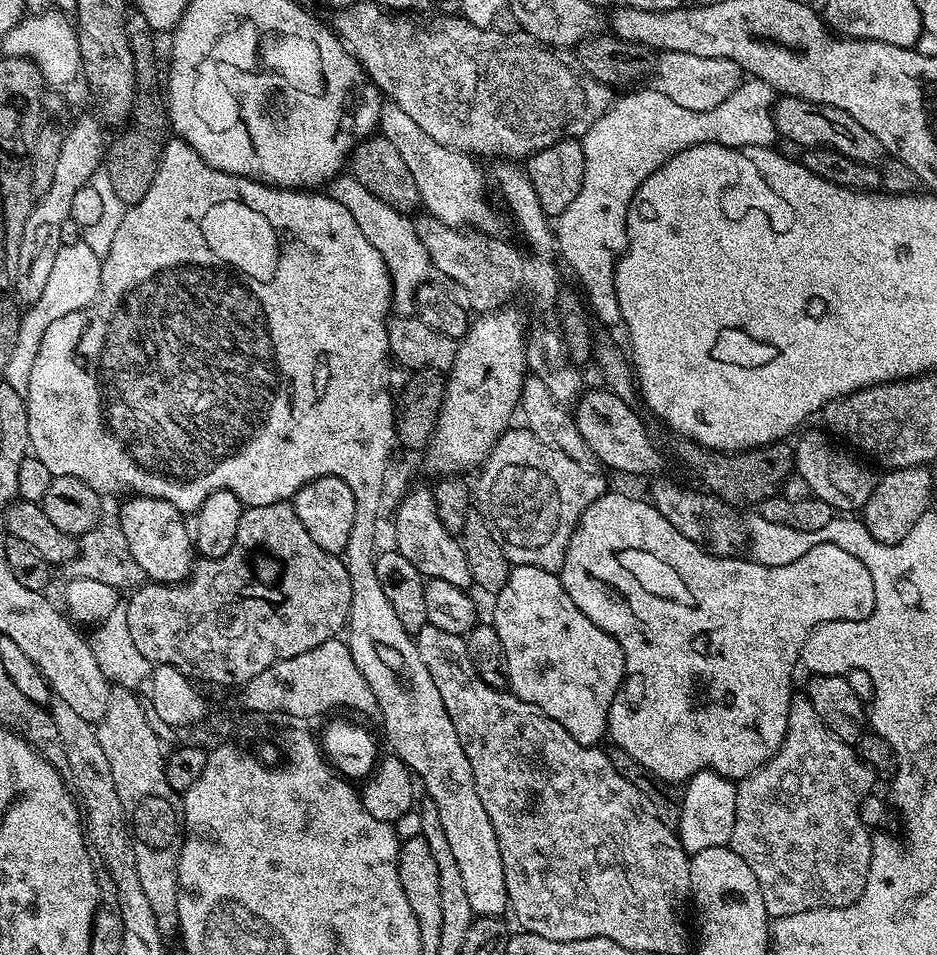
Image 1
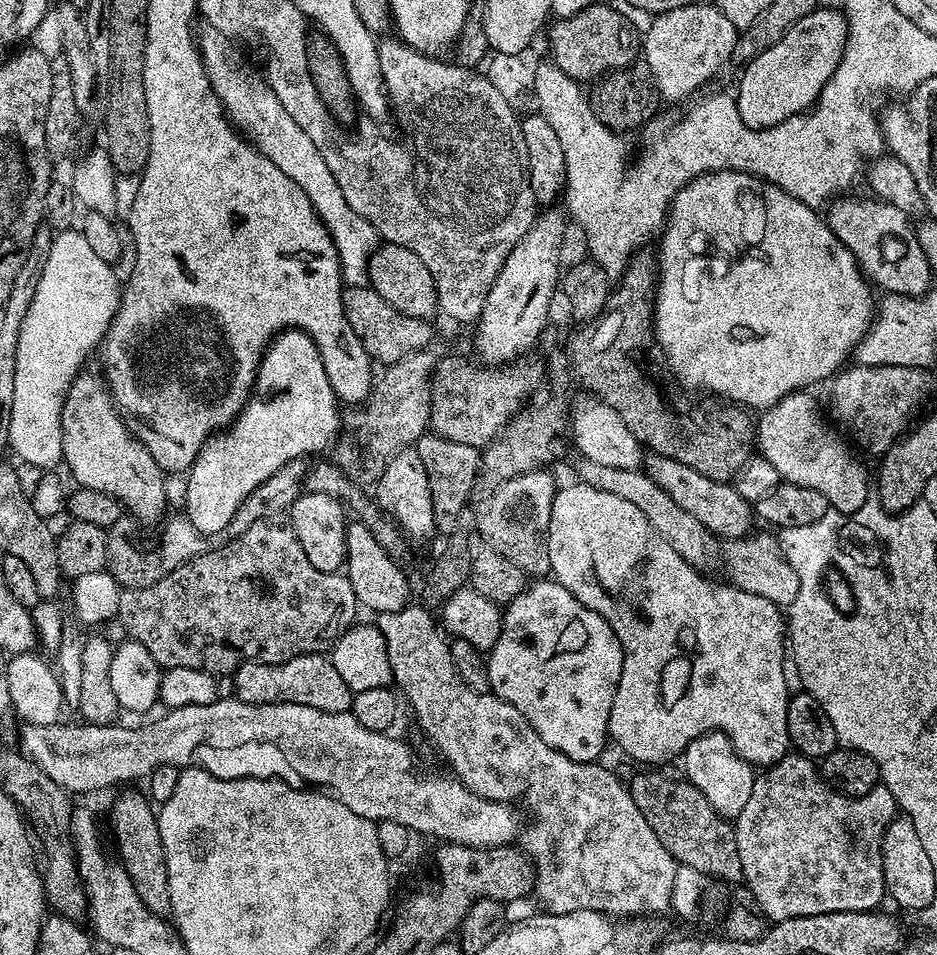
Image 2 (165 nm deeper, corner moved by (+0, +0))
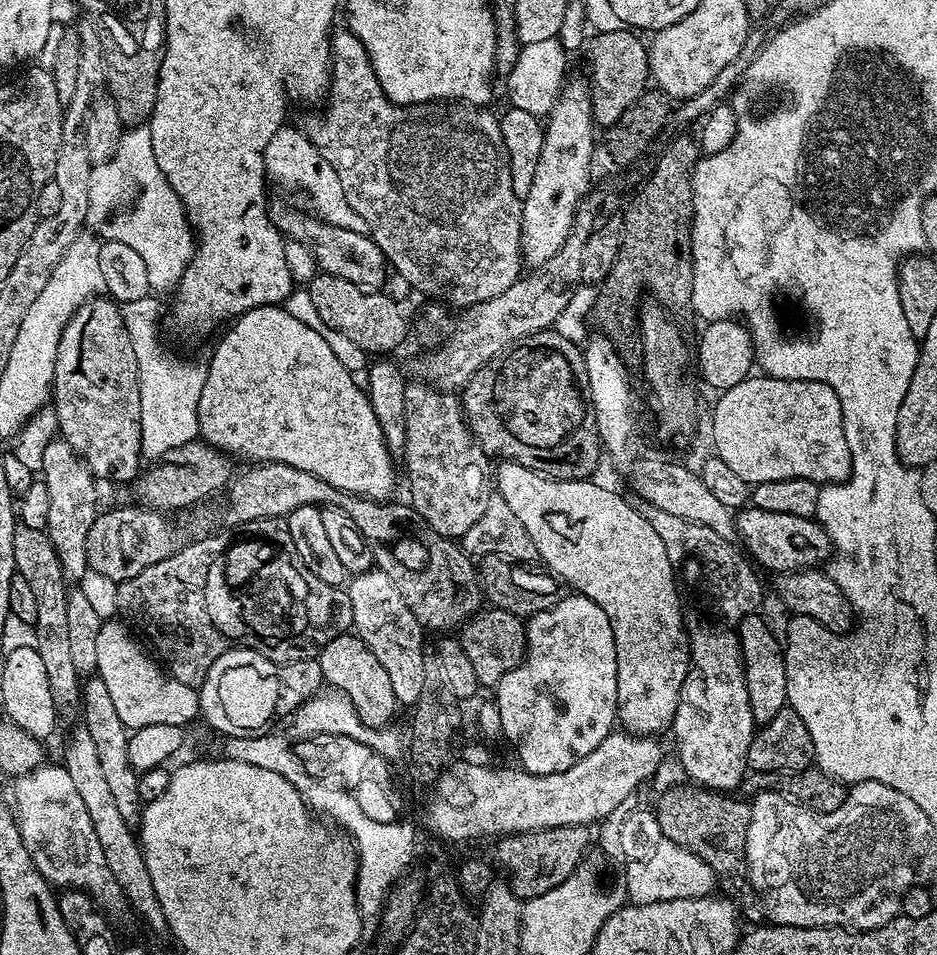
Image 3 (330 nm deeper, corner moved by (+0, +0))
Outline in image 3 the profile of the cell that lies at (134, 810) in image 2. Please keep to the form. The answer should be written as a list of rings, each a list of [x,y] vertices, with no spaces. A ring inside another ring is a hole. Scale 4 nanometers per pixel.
[[[99,674],[89,675],[83,681],[80,690],[80,706],[82,722],[86,730],[90,730],[90,739],[94,741],[94,751],[98,753],[102,775],[106,777],[106,782],[110,785],[114,803],[118,805],[118,814],[129,818],[139,817],[142,801],[138,794],[138,771],[131,766],[127,754],[130,732],[118,718],[118,710],[114,706],[114,701],[110,699],[110,690],[106,690],[106,682],[102,682]]]

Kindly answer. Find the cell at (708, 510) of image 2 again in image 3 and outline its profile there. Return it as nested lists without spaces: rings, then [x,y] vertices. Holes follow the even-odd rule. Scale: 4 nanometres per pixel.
[[[751,506],[739,509],[735,518],[737,537],[741,541],[744,539],[743,551],[757,565],[760,563],[762,567],[769,568],[772,574],[816,568],[829,559],[832,543],[823,526],[813,518],[794,518],[794,514],[774,514],[774,510]]]

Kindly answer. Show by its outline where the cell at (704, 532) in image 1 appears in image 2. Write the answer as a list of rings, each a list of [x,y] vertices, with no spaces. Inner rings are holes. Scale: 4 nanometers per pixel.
[[[753,531],[751,534],[738,538],[737,540],[726,540],[719,545],[720,564],[729,581],[735,587],[746,590],[750,594],[758,594],[758,598],[770,598],[770,602],[787,606],[800,599],[800,579],[794,574],[794,568],[786,562],[786,558],[780,549],[780,541],[771,531]]]

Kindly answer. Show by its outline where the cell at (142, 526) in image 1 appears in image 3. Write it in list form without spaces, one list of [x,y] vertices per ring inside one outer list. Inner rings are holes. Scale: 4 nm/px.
[[[106,296],[92,297],[71,316],[59,339],[52,391],[59,435],[70,442],[97,481],[104,482],[107,476],[112,480],[135,481],[136,471],[142,465],[140,371],[129,331],[125,328],[123,311],[114,300]]]

